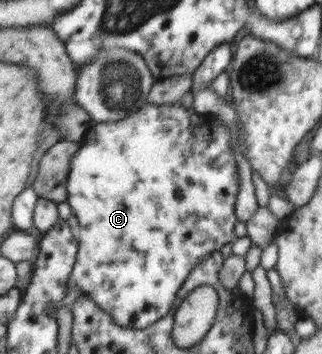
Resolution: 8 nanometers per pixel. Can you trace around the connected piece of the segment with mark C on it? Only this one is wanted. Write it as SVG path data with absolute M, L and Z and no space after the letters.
M150 103L148 107L142 107L140 111L134 112L134 115L130 115L122 121L94 123L89 133L82 139L82 147L74 154L68 178L69 196L67 203L71 206L72 214L79 221L79 239L81 242L76 265L72 270L70 280L68 280L70 291L78 287L83 294L92 297L97 305L100 305L106 313L110 313L116 323L124 328L142 330L154 325L173 309L178 292L185 285L190 272L198 266L198 262L202 262L214 250L224 247L225 243L232 244L238 239L236 224L239 219L236 215L236 203L240 186L242 186L242 177L240 177L236 151L232 147L232 135L216 115L198 114L193 107Z

